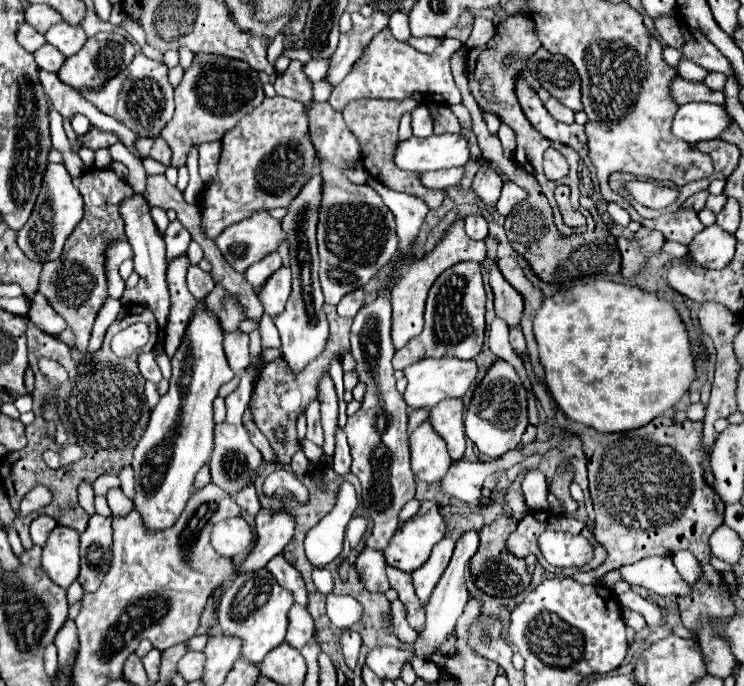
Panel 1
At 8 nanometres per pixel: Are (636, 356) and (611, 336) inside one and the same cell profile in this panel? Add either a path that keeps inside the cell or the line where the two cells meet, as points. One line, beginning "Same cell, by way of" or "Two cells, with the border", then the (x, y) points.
Same cell, by way of (616, 357)

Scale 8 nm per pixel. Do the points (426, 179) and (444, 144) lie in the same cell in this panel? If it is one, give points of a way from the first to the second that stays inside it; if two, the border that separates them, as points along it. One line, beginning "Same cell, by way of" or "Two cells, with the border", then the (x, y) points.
Two cells, with the border (419, 173), (429, 171), (440, 171), (443, 169), (465, 166)

